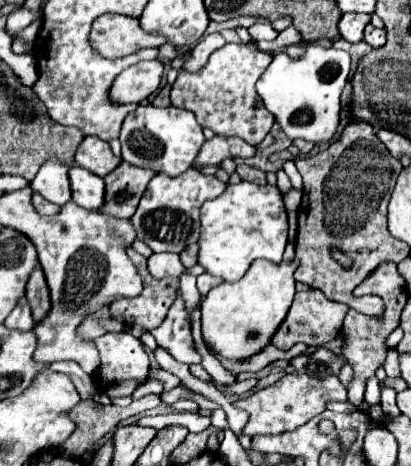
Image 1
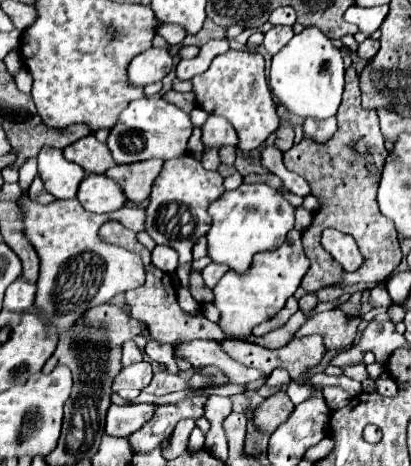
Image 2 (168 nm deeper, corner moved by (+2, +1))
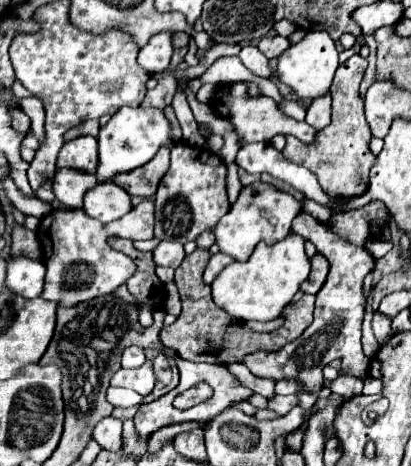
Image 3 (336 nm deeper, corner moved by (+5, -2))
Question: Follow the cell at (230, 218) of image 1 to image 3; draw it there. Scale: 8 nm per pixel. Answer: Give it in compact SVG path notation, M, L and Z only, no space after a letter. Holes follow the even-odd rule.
M255 181L253 185L241 189L237 203L231 205L229 213L221 217L221 221L213 229L217 245L223 253L229 253L235 261L247 261L259 241L277 243L285 239L291 231L291 221L297 217L297 213L301 213L301 209L303 209L301 201L297 201L293 195L279 191L273 183Z

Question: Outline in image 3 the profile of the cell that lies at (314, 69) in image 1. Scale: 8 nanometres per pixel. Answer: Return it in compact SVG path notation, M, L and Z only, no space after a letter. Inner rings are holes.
M309 31L299 43L291 45L281 57L279 57L279 67L277 67L277 77L289 85L301 99L311 101L315 97L321 97L329 93L333 75L339 67L339 53L335 49L333 39L325 31Z

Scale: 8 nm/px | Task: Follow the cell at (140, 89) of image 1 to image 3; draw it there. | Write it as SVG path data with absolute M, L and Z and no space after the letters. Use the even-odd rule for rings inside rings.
M161 31L149 39L149 43L139 51L139 65L149 73L157 75L163 73L169 67L173 43L171 43L171 31Z

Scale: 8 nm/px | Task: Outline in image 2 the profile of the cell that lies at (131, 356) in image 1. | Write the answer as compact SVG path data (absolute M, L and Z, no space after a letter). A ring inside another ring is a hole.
M132 340L122 344L122 368L136 364L136 362L142 362L142 360L144 360L144 352Z

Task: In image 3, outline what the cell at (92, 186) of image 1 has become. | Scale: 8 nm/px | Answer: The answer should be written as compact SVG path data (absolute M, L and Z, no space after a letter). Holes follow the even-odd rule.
M107 181L93 187L91 193L85 193L83 209L89 217L101 223L111 223L129 213L133 205L129 193L123 187L115 185L113 181Z

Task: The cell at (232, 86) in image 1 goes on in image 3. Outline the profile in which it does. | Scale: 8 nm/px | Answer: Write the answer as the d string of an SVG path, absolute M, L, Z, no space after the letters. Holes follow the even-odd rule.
M237 83L235 87L221 87L211 103L225 119L229 119L235 125L235 131L241 139L241 143L255 143L255 141L271 141L275 135L295 135L299 141L303 141L305 145L311 145L315 141L317 129L313 129L311 125L307 125L305 121L295 121L291 117L287 117L277 103L271 97L247 97L247 85L245 83Z

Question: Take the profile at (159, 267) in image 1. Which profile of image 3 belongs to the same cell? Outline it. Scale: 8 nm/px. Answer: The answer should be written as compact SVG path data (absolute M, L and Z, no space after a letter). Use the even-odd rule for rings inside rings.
M161 241L155 251L153 251L153 259L155 265L163 265L163 267L179 267L185 259L185 249L179 241Z

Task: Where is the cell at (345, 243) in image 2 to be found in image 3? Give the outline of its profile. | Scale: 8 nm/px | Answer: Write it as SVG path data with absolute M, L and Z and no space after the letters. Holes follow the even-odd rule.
M299 213L293 219L291 231L301 235L305 241L311 241L327 261L329 261L329 275L321 291L317 293L315 301L315 319L313 323L291 343L287 343L283 349L275 353L257 351L243 359L243 363L253 371L257 377L269 377L269 379L295 379L299 381L309 393L299 395L299 405L303 409L313 407L317 401L317 393L321 391L323 383L323 367L331 363L333 359L341 359L342 369L349 375L367 378L369 359L365 357L361 349L361 323L363 323L363 311L365 311L365 295L363 295L363 279L373 269L373 255L359 245L349 243L335 231L331 231L325 223L317 221L309 213Z

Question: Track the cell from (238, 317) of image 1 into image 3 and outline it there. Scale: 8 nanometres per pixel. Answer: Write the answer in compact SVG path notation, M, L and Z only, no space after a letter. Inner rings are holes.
M287 235L275 245L261 241L247 261L233 261L215 277L211 283L213 301L241 321L271 321L279 317L287 303L291 303L301 283L309 277L309 269L305 241L299 235Z

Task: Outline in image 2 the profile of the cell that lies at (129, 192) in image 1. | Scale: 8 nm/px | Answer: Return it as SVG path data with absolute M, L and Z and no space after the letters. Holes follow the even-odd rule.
M148 160L148 162L138 162L138 164L122 164L122 166L110 168L106 172L106 176L122 186L126 200L142 204L148 198L150 186L152 186L154 178L160 174L162 164L164 162L160 162L160 160Z

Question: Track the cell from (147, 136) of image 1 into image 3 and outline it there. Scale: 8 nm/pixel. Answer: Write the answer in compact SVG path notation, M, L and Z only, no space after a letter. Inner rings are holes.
M125 107L119 109L111 121L101 127L97 143L99 143L99 165L97 165L97 179L99 181L109 181L119 173L129 173L147 161L153 159L153 155L159 151L163 145L171 145L171 125L165 119L163 111L153 109L153 107Z

